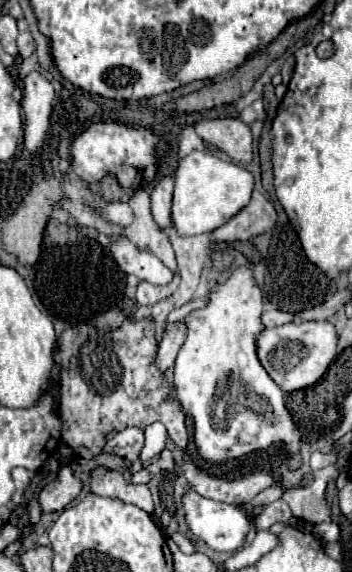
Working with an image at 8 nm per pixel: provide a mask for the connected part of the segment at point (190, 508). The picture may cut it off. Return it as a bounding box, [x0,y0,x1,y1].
[183,488,253,552]

